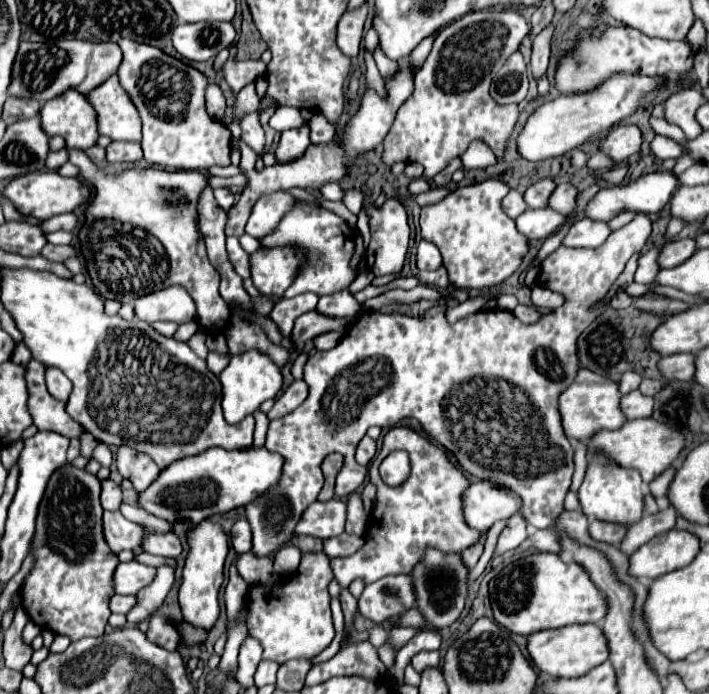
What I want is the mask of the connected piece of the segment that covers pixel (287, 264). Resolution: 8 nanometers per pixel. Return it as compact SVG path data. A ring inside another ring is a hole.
M263 248L251 254L251 280L265 296L283 296L291 286L301 256L293 248Z

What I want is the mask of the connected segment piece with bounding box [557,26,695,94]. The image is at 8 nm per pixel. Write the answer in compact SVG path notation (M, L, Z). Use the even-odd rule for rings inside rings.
M607 28L601 38L581 40L577 50L561 60L557 70L557 88L561 94L587 92L617 72L637 72L647 76L683 74L693 66L693 50L685 42L645 36L635 28Z

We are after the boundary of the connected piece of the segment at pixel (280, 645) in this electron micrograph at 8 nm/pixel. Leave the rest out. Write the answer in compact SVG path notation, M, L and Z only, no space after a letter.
M307 552L295 572L279 576L273 584L253 584L247 594L247 628L249 636L263 646L263 658L283 664L293 658L313 658L323 652L333 640L331 596L329 584L333 570L325 552Z

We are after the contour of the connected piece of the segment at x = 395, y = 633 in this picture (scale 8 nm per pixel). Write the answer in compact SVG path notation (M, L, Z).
M395 626L395 628L389 632L389 636L391 636L389 642L395 646L395 650L399 650L399 648L401 648L403 644L407 644L415 634L417 634L415 628L397 628L397 626Z

